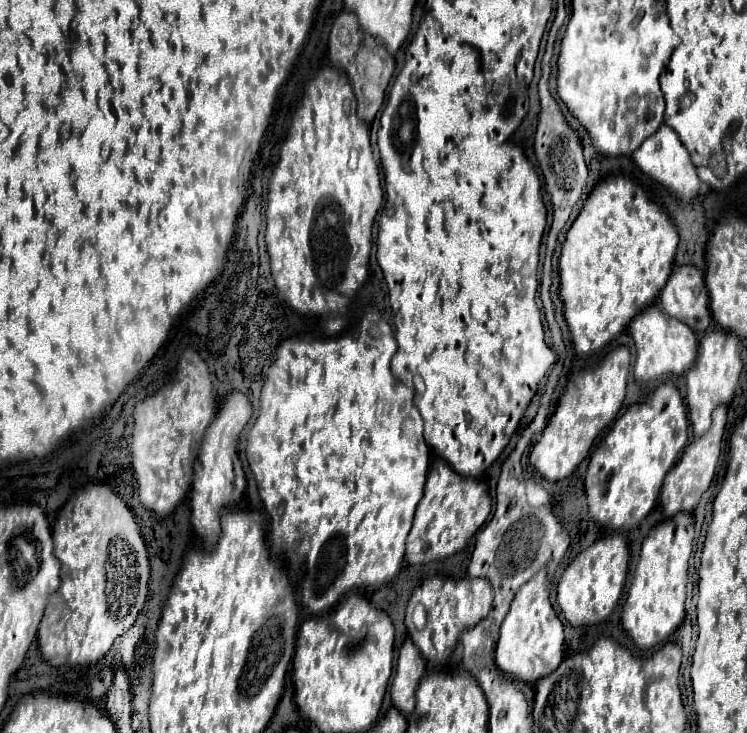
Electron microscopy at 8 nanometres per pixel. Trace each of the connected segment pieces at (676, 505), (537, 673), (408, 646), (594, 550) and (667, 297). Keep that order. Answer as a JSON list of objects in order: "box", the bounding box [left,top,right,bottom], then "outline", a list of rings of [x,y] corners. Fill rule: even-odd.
[{"box":[660,405,728,517],"outline":[[[718,405],[714,409],[714,413],[712,413],[710,429],[702,437],[696,437],[684,449],[680,461],[666,475],[662,491],[660,491],[660,503],[662,503],[664,513],[668,517],[672,517],[672,515],[676,515],[680,511],[692,511],[696,507],[696,503],[700,501],[700,497],[704,495],[704,491],[708,489],[708,485],[712,483],[714,473],[716,473],[716,465],[718,465],[720,443],[722,443],[722,435],[724,435],[724,427],[726,427],[726,415],[728,415],[728,407],[726,405]]]},{"box":[494,567,564,683],"outline":[[[544,567],[526,585],[520,587],[520,591],[512,599],[508,615],[502,621],[500,639],[494,651],[500,671],[528,683],[536,683],[540,677],[552,673],[560,665],[564,655],[564,625],[552,609],[548,585],[550,577],[548,569]]]},{"box":[390,637,426,715],"outline":[[[406,637],[398,651],[396,673],[390,685],[390,695],[394,705],[406,715],[414,709],[414,693],[420,677],[424,675],[424,669],[426,669],[424,657],[416,649],[416,645],[412,645],[410,637]]]},{"box":[558,533,628,625],"outline":[[[608,533],[576,555],[558,581],[558,605],[570,625],[596,625],[616,607],[628,573],[628,541],[622,533]]]},{"box":[660,265,712,333],"outline":[[[682,265],[672,271],[660,293],[660,303],[666,315],[684,321],[696,333],[706,331],[712,321],[704,271],[696,265]]]}]

